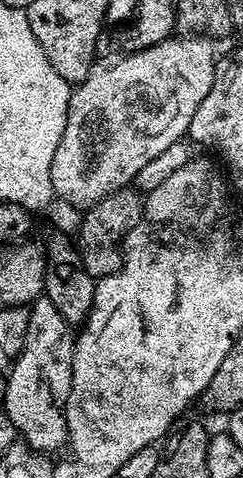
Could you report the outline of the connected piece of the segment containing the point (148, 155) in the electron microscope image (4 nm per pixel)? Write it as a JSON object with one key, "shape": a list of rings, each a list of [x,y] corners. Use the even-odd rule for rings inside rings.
{"shape":[[[167,39],[139,53],[123,56],[115,65],[95,67],[71,92],[68,119],[60,147],[52,161],[50,178],[55,194],[63,202],[76,199],[76,207],[84,203],[84,211],[117,189],[127,188],[141,169],[146,169],[161,153],[166,153],[190,132],[192,115],[204,103],[204,95],[212,91],[216,56],[202,39]]]}

